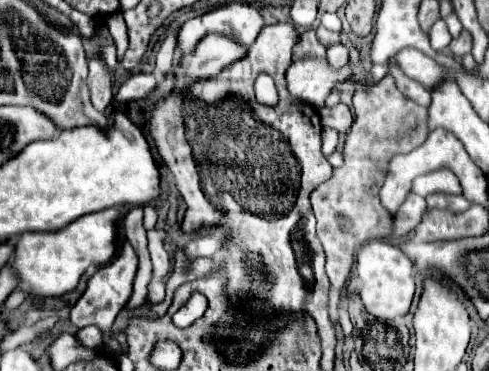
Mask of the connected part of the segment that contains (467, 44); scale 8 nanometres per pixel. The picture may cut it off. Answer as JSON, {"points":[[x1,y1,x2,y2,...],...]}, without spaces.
{"points":[[472,35,452,39,452,43,448,45,448,51,450,51,456,59,462,59,466,53,470,53,470,51,472,51]]}

